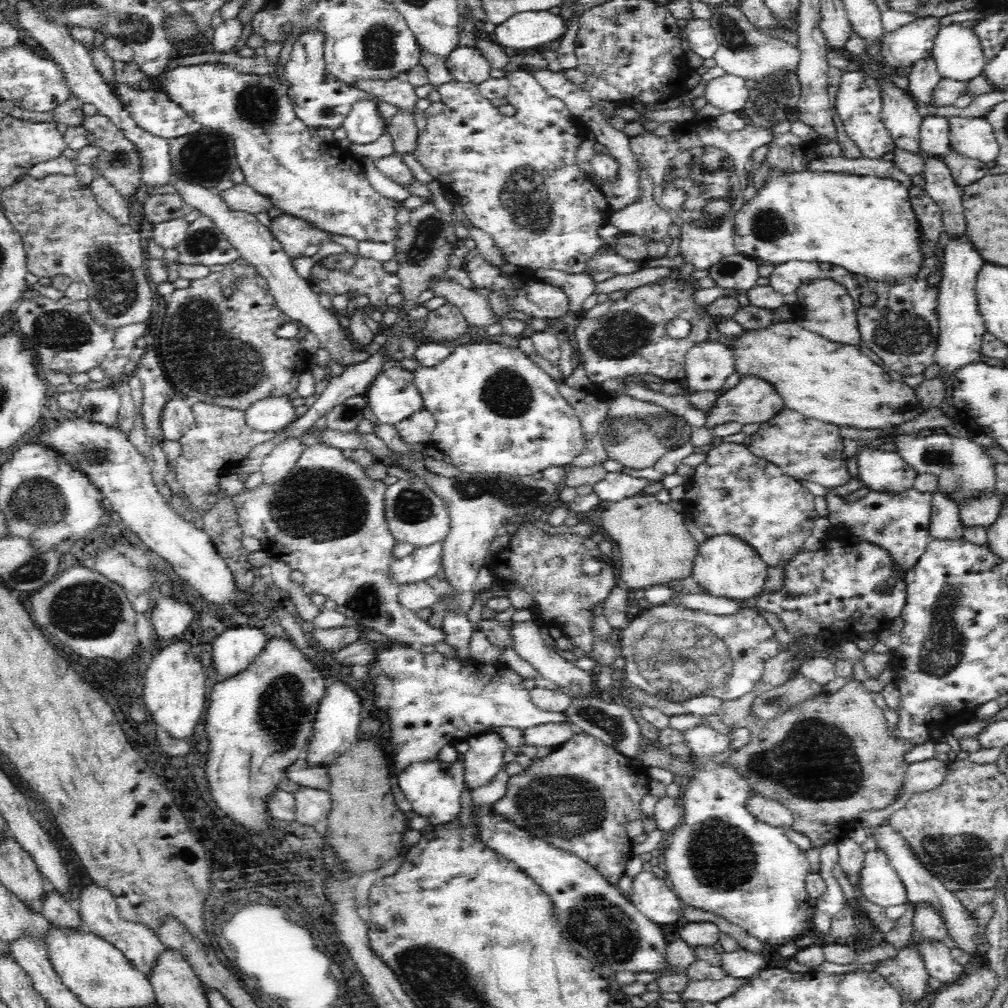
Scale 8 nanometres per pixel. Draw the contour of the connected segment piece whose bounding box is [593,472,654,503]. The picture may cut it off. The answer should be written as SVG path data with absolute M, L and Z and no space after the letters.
M608 472L600 482L593 485L593 492L596 492L601 500L615 503L637 495L653 482L644 478L635 478L622 472Z

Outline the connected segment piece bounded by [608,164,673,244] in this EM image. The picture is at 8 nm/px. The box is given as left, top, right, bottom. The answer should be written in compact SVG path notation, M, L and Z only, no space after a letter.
M641 164L639 185L638 200L628 203L622 210L612 210L608 222L616 226L621 234L636 235L648 244L664 238L673 220L668 210L655 201L652 177Z

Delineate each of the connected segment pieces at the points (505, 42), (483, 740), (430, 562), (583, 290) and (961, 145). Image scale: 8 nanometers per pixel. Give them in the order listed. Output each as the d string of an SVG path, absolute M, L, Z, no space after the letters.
M528 11L512 15L501 25L496 25L494 34L489 37L502 47L532 50L558 41L558 38L561 40L566 29L567 21L560 14Z
M484 732L467 740L470 748L464 754L464 779L468 791L489 784L504 768L504 751L508 748L502 736L495 732Z
M442 542L430 547L415 548L412 554L394 559L390 566L390 580L395 586L416 584L440 576L442 567Z
M535 268L530 271L534 278L538 278L543 283L555 285L564 290L568 301L570 301L569 312L577 316L582 314L583 302L594 293L596 282L592 276L584 273L568 273L562 270Z
M950 116L949 144L957 152L973 157L982 162L996 160L999 144L994 134L994 127L985 117Z

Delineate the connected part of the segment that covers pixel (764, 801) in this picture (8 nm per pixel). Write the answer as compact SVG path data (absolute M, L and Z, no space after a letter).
M761 795L750 802L749 810L758 821L770 828L787 831L794 823L793 813L786 806Z

